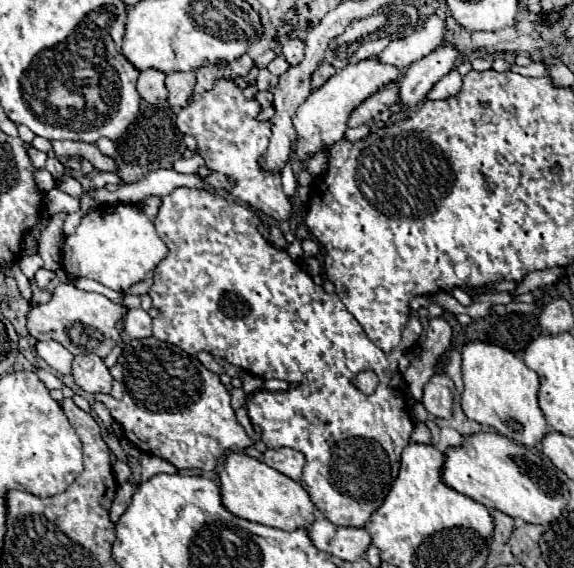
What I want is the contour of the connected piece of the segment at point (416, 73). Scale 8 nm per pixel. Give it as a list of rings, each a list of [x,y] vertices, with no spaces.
[[[440,46],[430,56],[414,62],[406,70],[404,80],[398,82],[398,100],[402,108],[408,110],[418,106],[432,90],[432,86],[452,70],[456,56],[458,50],[454,46]]]

